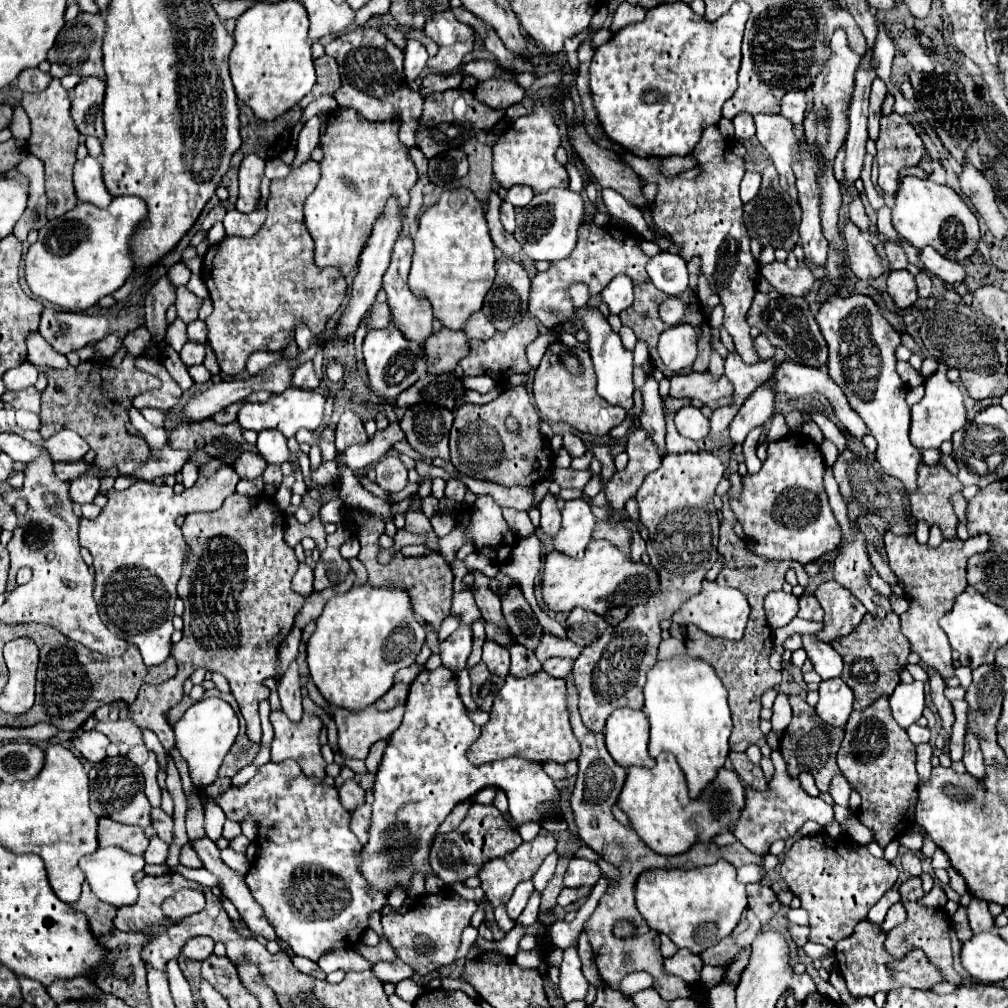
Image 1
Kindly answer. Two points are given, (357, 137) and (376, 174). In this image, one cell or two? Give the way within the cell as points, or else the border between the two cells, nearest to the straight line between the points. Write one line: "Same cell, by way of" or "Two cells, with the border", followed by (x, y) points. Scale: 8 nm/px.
Same cell, by way of (368, 156)

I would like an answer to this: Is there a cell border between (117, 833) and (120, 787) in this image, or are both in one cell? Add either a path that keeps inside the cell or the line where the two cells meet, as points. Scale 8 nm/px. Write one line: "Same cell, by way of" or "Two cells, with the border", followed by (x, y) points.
Two cells, with the border (99, 817), (108, 817), (109, 819), (115, 820), (116, 822), (121, 822), (122, 824), (129, 824), (135, 825), (137, 827), (142, 827), (147, 831)

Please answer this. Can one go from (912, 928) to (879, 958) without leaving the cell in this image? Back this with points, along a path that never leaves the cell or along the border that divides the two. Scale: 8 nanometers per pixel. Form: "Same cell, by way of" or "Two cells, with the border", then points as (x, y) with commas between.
Two cells, with the border (885, 934), (885, 950), (891, 954), (894, 960), (902, 960), (912, 950), (923, 950), (925, 955), (940, 968), (945, 980)

